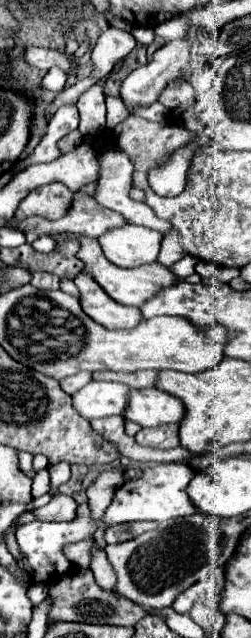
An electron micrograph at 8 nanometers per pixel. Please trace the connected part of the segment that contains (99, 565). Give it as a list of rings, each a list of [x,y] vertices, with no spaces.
[[[97,550],[97,554],[93,556],[93,566],[91,572],[95,576],[95,582],[99,588],[103,588],[103,592],[111,592],[117,594],[115,590],[115,572],[107,560],[107,554],[103,550]]]

